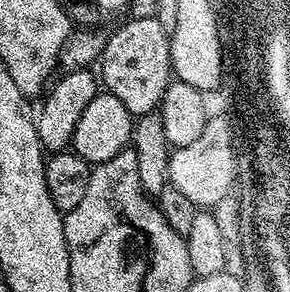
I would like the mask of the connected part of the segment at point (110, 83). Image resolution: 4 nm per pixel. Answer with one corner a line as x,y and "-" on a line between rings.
156,16
149,19
124,21
120,29
110,30
97,69
101,74
102,88
108,93
117,95
117,99
125,103
132,118
144,117
145,114
158,110
167,86
173,80
171,39
168,29
159,22

